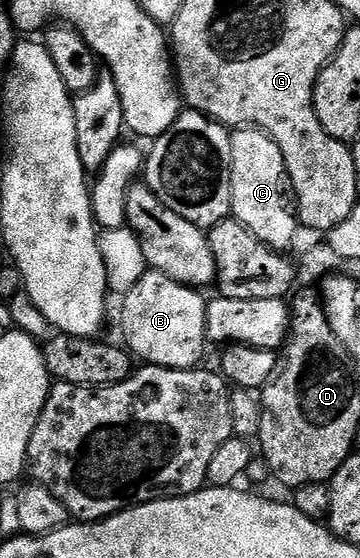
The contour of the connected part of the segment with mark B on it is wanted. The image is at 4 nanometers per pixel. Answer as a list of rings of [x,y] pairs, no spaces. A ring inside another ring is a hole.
[[[145,270],[144,275],[123,296],[124,339],[127,350],[137,360],[154,367],[173,367],[183,371],[195,368],[208,339],[206,313],[208,303],[201,292],[187,287],[160,271]]]

